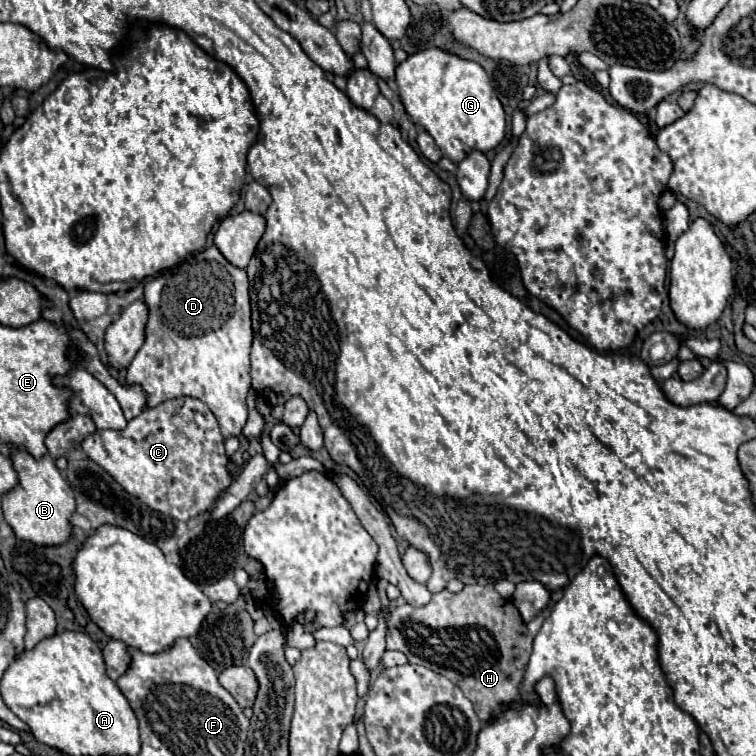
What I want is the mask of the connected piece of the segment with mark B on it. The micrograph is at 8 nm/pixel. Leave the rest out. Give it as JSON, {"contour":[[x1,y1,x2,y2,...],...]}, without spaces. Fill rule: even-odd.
{"contour":[[13,450,11,464,19,476,19,484,3,494,3,516,7,524,15,530,19,540,27,540,37,546,63,544,71,534,69,518,75,512,75,498,73,490,57,470,55,460,49,454,37,460,25,450]]}

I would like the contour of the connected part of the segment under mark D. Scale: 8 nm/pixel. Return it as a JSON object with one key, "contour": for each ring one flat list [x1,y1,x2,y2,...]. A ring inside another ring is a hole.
{"contour":[[211,246,203,252,187,256,173,270,165,270,145,284,143,302,149,308,149,318,145,326,145,342,135,354,127,368,125,382,129,386,137,384,145,392,147,408,153,408,165,400,191,396,199,398,209,406,219,422,223,438,239,436,247,422,247,394,251,390,249,376,249,350,253,340,251,330,251,310,249,310,249,280,247,272,233,266,223,258,223,254]]}

